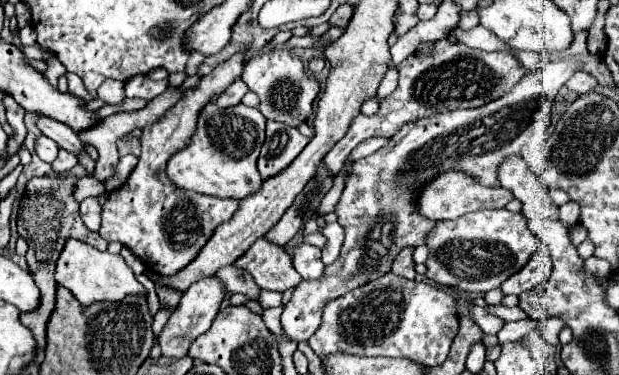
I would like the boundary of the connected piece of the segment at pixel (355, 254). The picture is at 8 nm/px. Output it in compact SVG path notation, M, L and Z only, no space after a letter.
M575 57L555 59L545 69L527 73L513 91L505 93L501 99L477 109L457 109L411 121L403 125L383 149L355 161L335 207L337 221L345 231L341 255L325 267L323 277L301 281L301 291L293 291L289 309L281 315L285 335L293 341L307 341L319 329L323 307L329 301L387 275L401 249L423 245L425 235L433 229L435 221L417 213L417 197L437 175L463 171L485 187L499 187L499 165L511 155L523 155L527 139L537 129L549 127L555 95L569 77L581 69L583 63Z

